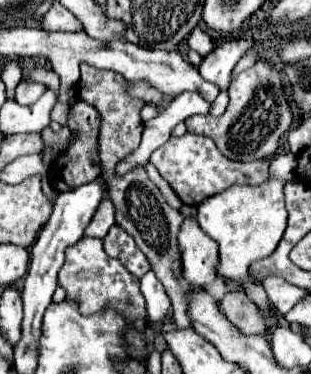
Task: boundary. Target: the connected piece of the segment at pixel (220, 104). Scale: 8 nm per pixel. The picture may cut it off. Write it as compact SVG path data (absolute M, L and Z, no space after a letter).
M228 89L221 90L215 101L211 104L210 115L220 116L224 113L229 103Z

